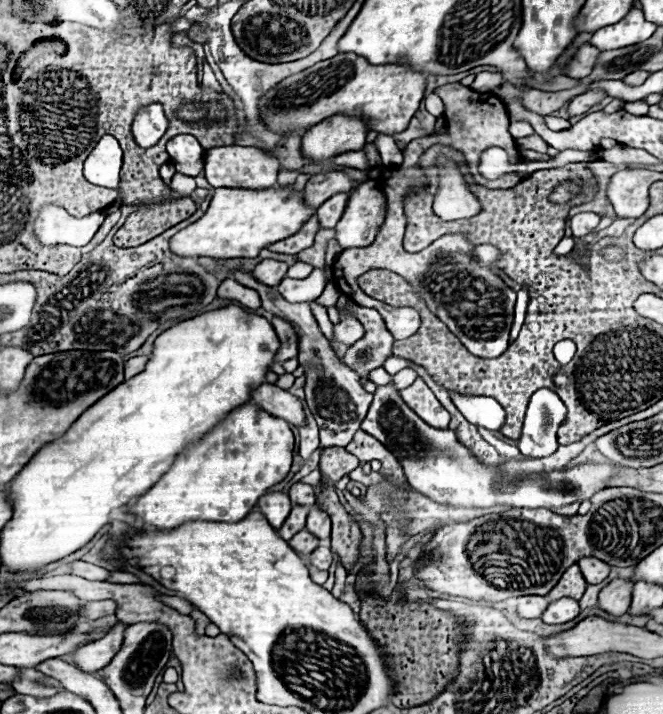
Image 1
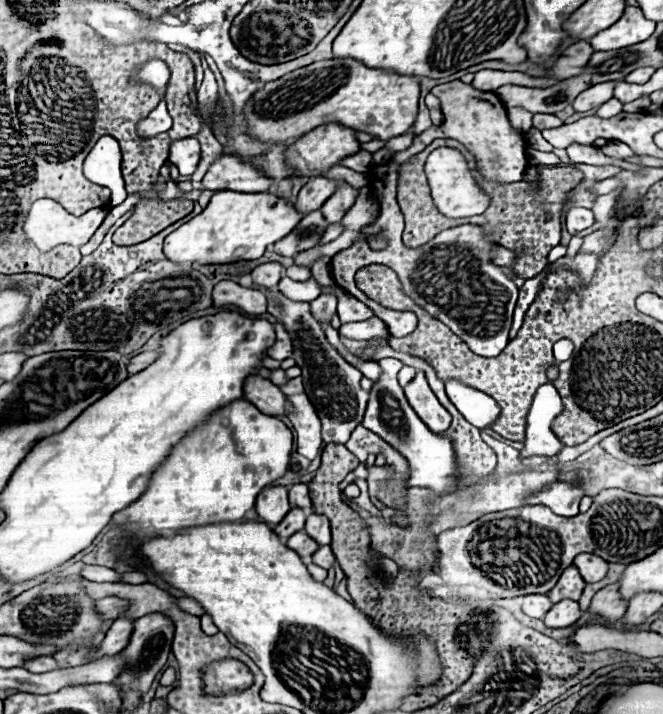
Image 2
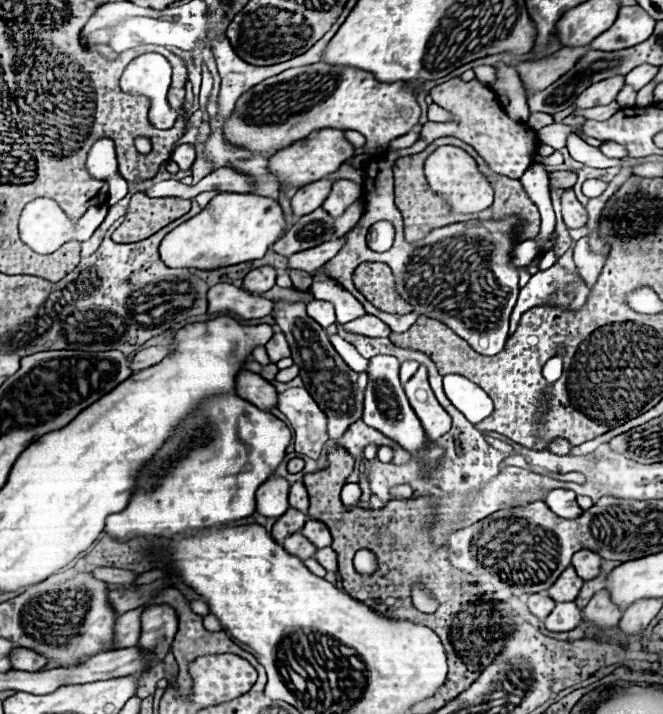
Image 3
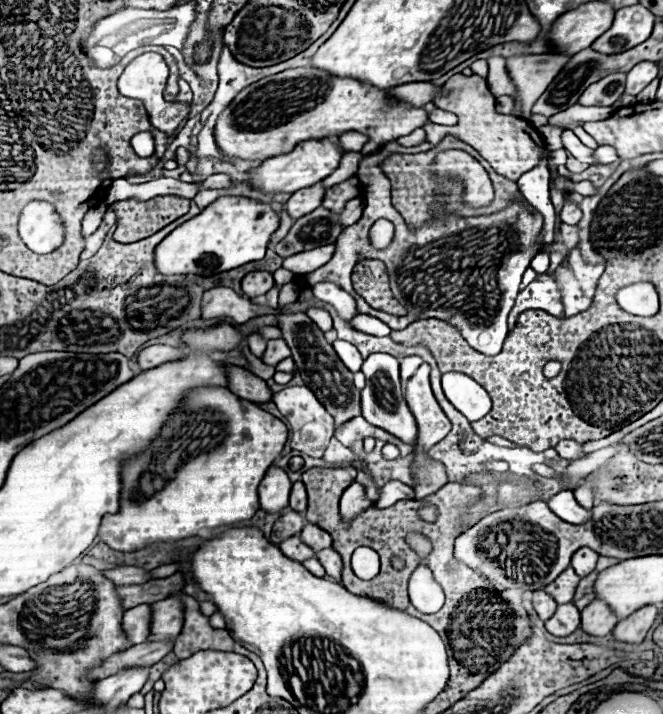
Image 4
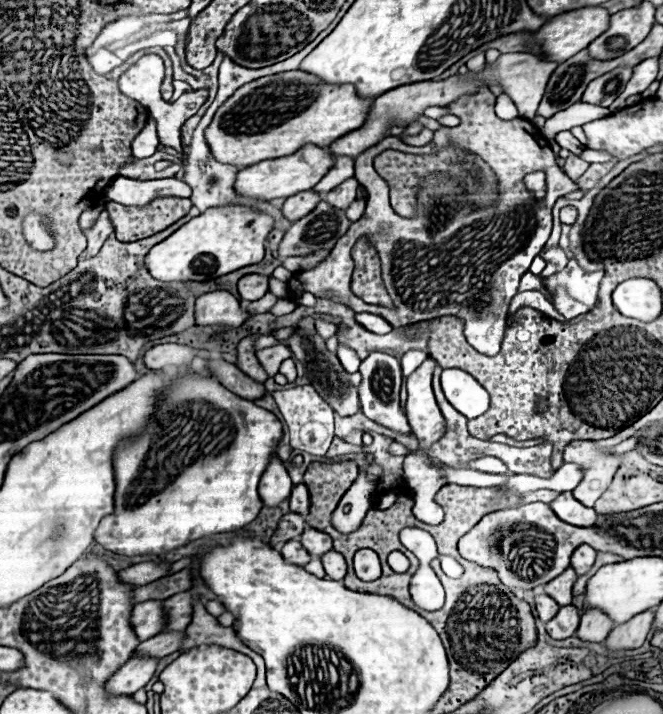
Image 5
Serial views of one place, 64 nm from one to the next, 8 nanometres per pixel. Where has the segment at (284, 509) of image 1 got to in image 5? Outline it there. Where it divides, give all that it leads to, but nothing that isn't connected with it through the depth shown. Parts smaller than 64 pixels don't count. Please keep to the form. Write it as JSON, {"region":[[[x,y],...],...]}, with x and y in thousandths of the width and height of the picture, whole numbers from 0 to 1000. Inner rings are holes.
{"region":[[[410,636],[395,669],[392,669],[392,697],[401,709],[419,709],[425,700],[431,700],[440,689],[440,672],[419,641],[419,636]]]}

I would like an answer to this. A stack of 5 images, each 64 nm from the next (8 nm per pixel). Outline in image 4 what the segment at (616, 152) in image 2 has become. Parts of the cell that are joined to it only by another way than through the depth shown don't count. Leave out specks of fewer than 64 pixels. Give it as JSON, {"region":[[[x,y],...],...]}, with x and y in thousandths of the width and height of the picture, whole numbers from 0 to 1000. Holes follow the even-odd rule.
{"region":[[[902,204],[899,210],[896,210],[896,221],[902,224],[902,227],[923,227],[923,224],[929,224],[932,218],[929,218],[929,213],[926,213],[926,207],[923,204]]]}

